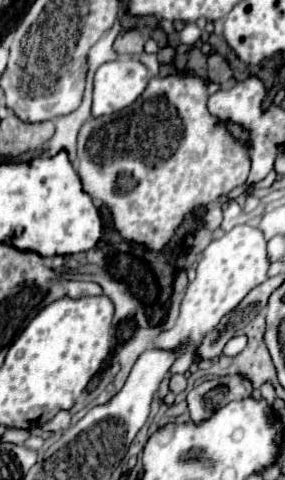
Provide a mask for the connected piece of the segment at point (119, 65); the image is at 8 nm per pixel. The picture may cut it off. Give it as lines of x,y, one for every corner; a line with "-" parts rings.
131,57
103,63
93,81
93,117
103,117
129,107
147,87
147,67

